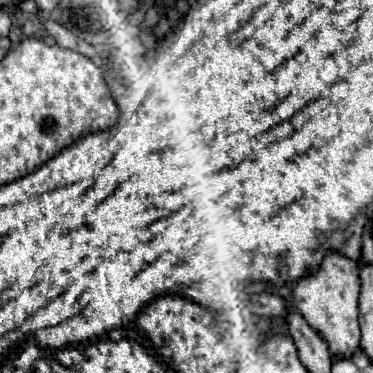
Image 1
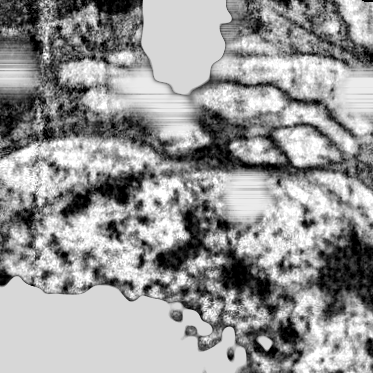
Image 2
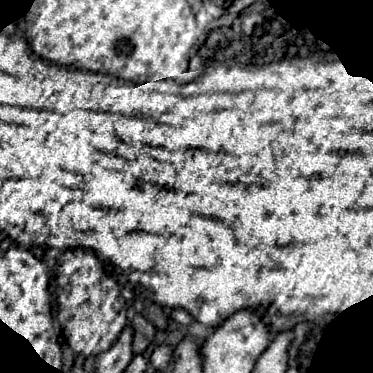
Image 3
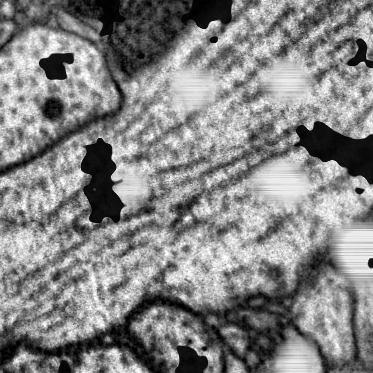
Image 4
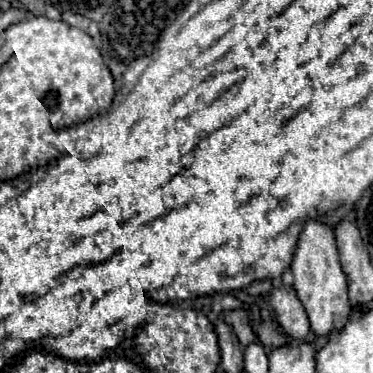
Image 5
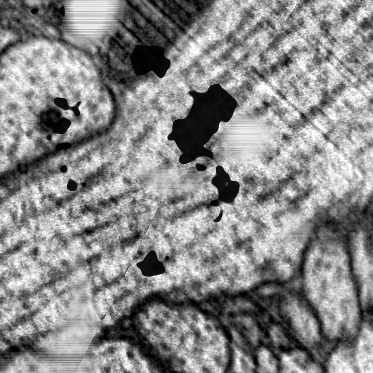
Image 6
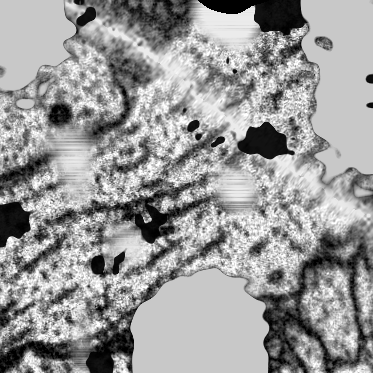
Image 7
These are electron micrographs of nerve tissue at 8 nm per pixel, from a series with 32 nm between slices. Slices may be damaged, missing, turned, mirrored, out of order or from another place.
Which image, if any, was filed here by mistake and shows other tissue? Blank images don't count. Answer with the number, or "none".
2

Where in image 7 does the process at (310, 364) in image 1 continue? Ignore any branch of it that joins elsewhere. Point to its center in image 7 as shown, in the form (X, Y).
(312, 354)

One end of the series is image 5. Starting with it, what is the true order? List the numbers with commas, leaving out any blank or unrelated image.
5, 6, 3, 7, 4, 1

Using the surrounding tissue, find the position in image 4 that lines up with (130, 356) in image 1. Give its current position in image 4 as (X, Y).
(121, 360)

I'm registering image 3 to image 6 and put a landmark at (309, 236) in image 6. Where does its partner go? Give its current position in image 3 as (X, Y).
(249, 303)

